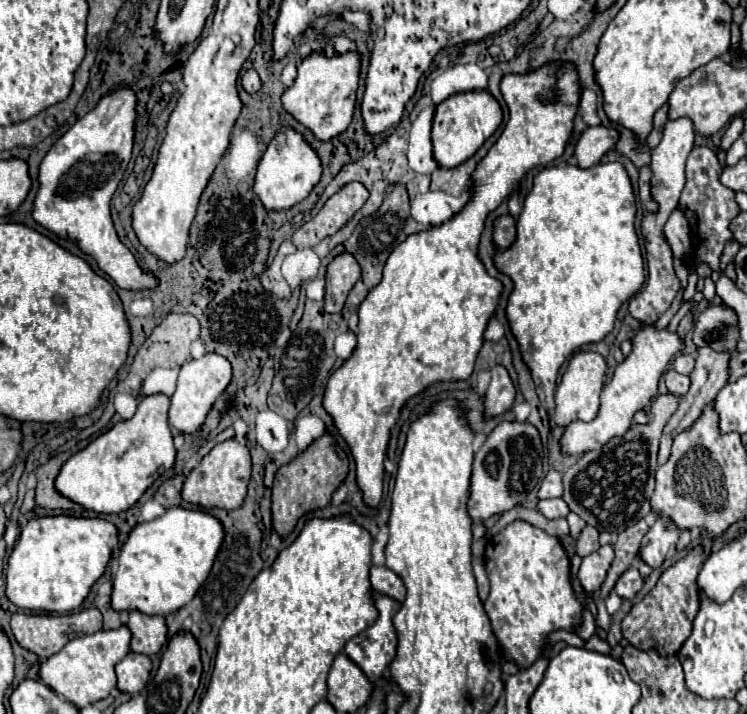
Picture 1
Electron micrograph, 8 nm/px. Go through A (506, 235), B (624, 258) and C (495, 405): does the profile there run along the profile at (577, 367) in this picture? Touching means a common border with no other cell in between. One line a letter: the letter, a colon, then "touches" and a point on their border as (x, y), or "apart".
A: apart
B: touches (554, 394)
C: apart

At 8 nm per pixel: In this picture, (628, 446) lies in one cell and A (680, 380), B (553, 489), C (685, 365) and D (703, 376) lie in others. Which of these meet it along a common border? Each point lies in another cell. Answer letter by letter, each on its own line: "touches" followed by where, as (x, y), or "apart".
A: touches (674, 394)
B: touches (562, 484)
C: apart
D: touches (662, 431)

